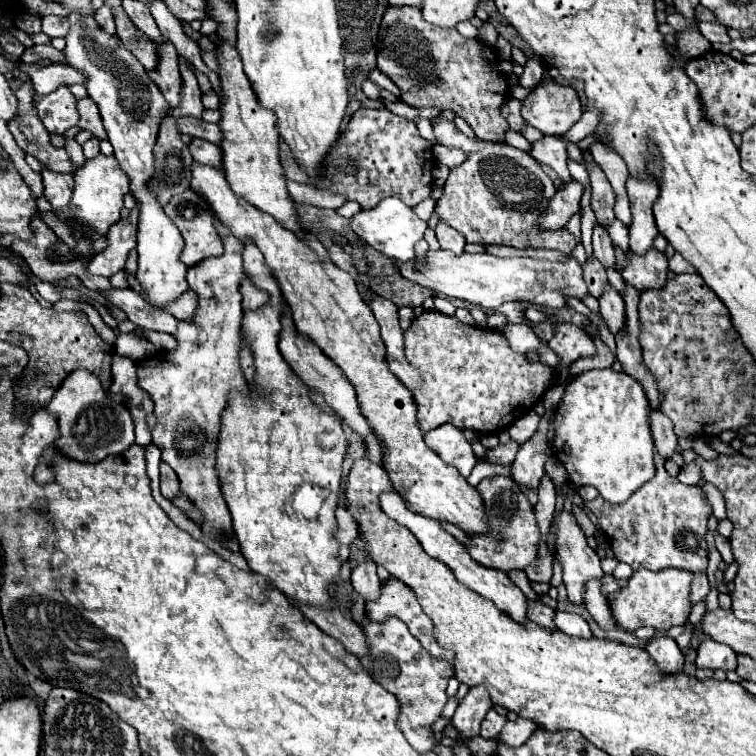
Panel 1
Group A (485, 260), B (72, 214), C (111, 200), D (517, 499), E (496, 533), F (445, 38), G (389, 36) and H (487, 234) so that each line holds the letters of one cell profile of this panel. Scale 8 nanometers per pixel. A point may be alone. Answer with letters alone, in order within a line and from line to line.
A
B C
D E
F G
H

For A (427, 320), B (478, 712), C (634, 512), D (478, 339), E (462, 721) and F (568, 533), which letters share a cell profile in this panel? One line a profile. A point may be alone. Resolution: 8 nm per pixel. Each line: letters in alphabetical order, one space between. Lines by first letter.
A D
B E
C
F

